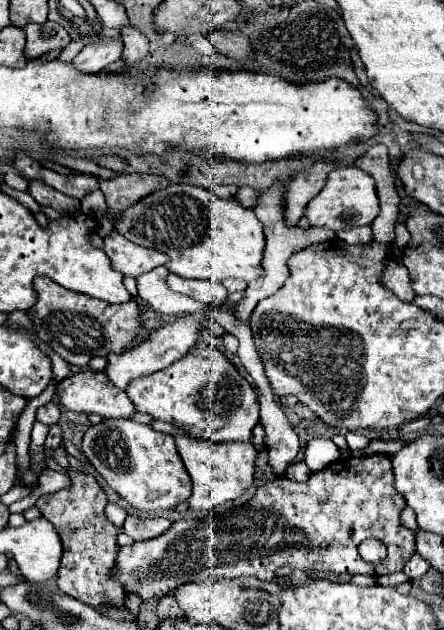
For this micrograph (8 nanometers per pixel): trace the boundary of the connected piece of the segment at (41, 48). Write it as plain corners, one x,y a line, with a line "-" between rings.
44,22
44,24
28,24
24,28
26,32
26,48
24,54
28,58
42,56
56,48
66,48
70,44
68,32
56,24
56,22

